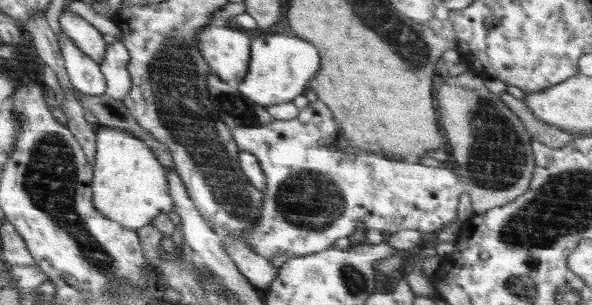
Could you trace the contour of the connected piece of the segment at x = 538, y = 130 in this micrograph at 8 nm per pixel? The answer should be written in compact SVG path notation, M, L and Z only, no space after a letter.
M506 90L501 91L498 95L500 100L516 114L532 139L552 148L560 148L569 143L570 136L567 133L536 119L523 101L510 95Z

